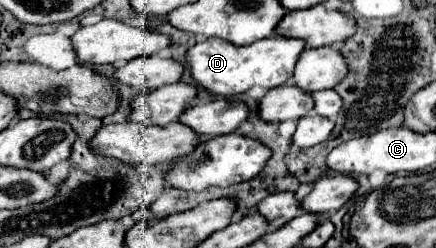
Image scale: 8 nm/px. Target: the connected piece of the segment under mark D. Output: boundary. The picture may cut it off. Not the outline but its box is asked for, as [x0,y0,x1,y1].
[187,35,305,97]

